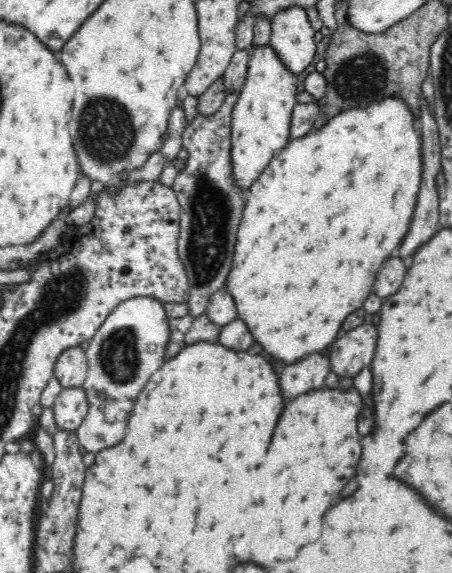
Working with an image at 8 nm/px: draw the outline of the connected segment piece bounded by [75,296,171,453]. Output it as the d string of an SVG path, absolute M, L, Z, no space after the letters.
M136 296L116 306L89 340L85 350L87 377L82 386L89 407L82 424L75 431L79 443L88 453L114 446L124 438L128 422L116 420L124 420L124 414L128 418L134 400L152 374L166 361L165 352L171 335L169 320L162 302L151 296Z

